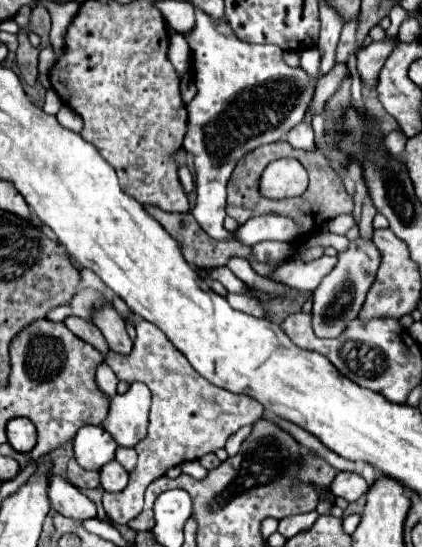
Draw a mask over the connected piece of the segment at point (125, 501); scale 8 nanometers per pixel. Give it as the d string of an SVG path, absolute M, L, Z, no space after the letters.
M149 321L137 325L137 337L129 355L119 355L109 351L105 363L113 369L119 381L135 383L141 381L151 389L151 411L149 411L149 429L147 437L135 445L137 465L129 473L129 483L119 493L103 495L103 509L113 523L125 525L137 517L143 509L143 495L149 483L163 477L171 467L185 461L199 459L207 453L215 453L225 447L225 441L231 433L239 431L245 425L253 425L263 415L263 405L259 401L229 393L227 389L215 387L203 379L187 361L187 357L177 351L171 341Z

